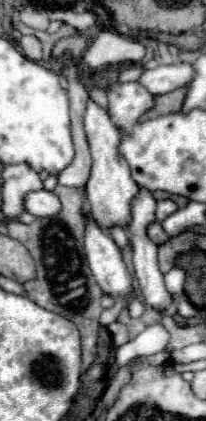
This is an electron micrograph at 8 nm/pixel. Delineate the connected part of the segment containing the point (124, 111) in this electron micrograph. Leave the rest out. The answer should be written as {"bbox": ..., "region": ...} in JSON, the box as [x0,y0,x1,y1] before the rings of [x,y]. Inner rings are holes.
{"bbox":[107,82,155,134],"region":[[[121,82],[107,86],[107,112],[121,134],[129,132],[139,118],[155,106],[155,96],[139,82]]]}

